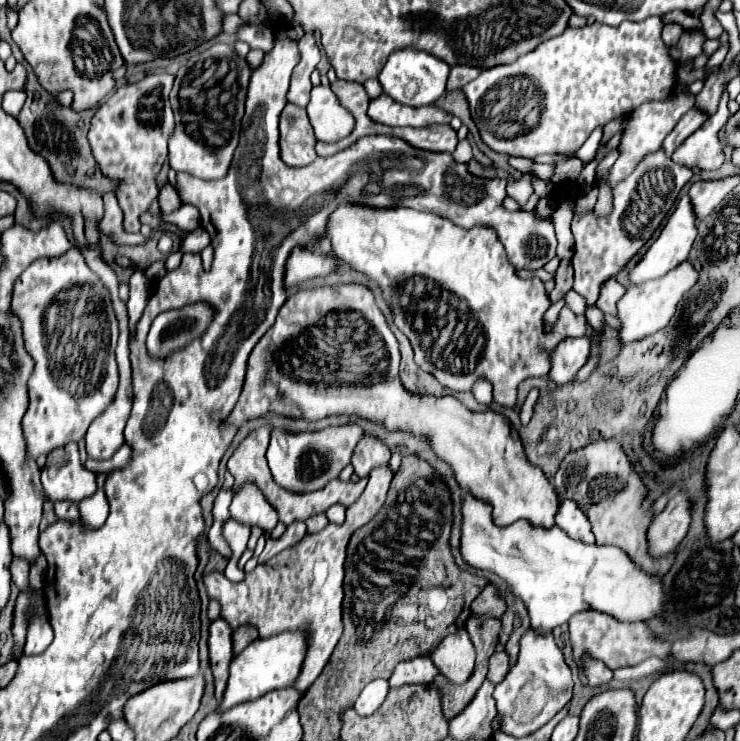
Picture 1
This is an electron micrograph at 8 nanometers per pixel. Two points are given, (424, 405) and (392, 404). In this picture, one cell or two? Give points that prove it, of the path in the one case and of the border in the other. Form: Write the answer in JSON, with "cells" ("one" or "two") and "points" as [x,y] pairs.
{"cells":"one","points":[[408,412]]}

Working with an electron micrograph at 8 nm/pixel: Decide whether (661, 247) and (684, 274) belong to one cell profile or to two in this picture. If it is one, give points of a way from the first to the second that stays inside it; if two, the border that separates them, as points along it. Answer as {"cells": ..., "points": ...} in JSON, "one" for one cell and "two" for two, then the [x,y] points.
{"cells":"two","points":[[633,285],[640,285],[650,280],[662,278],[662,276],[677,268],[682,262],[687,261]]}

